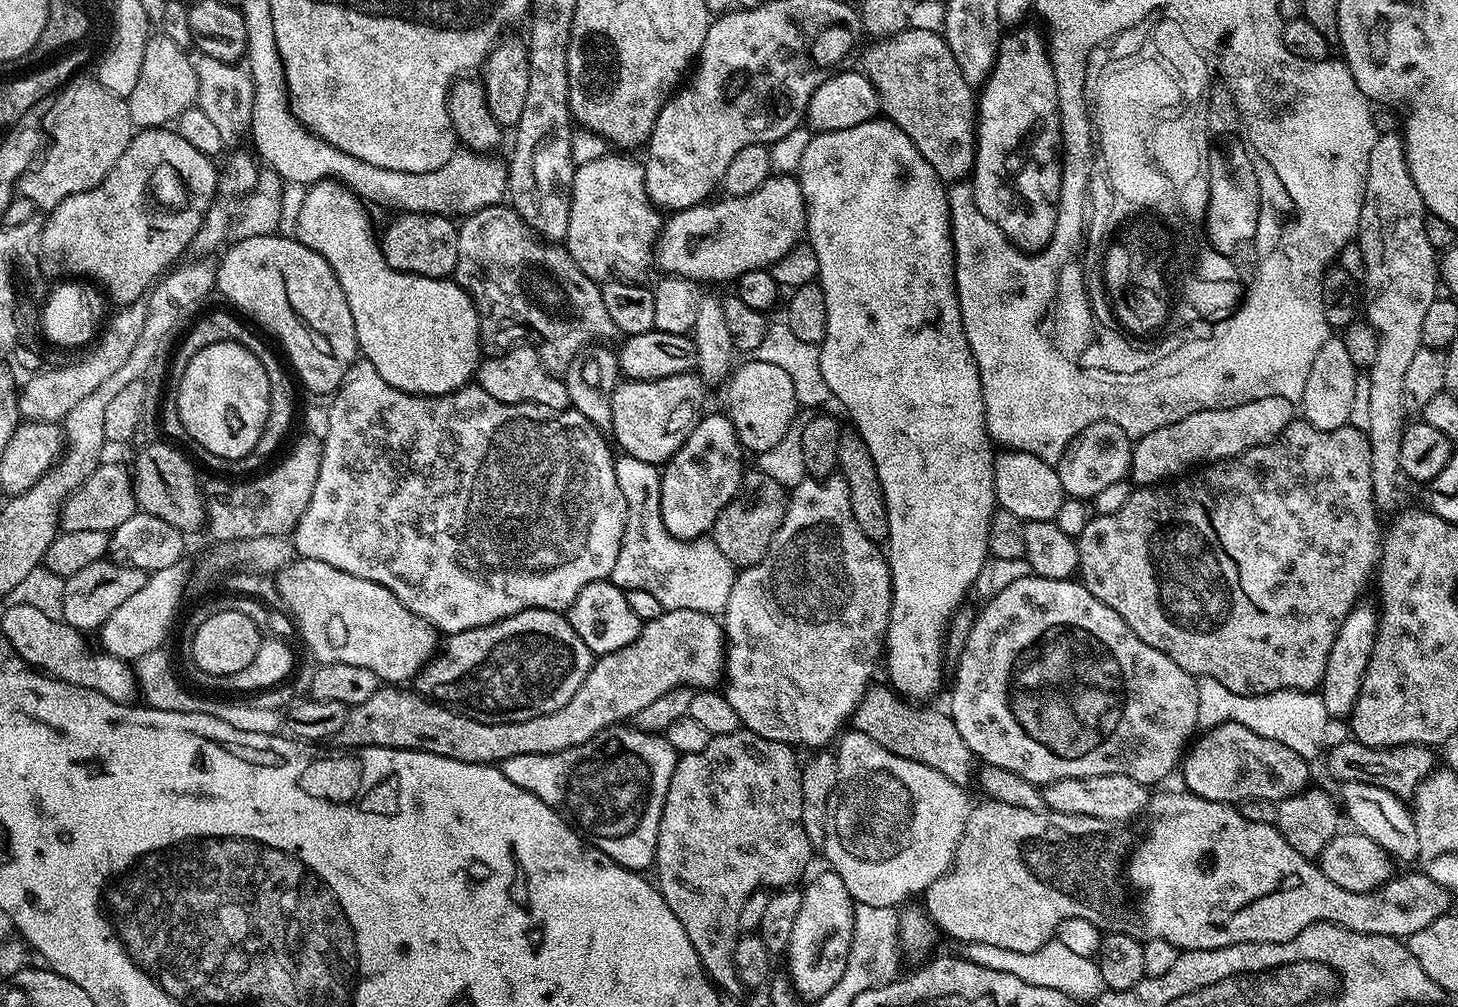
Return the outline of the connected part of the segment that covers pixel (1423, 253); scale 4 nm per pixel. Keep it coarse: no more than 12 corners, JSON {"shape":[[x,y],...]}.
{"shape":[[1399,131],[1370,150],[1358,243],[1372,502],[1402,480],[1406,370],[1438,252]]}

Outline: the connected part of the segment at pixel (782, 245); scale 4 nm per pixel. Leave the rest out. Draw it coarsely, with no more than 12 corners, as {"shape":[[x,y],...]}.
{"shape":[[795,175],[673,211],[661,273],[736,282],[805,239]]}

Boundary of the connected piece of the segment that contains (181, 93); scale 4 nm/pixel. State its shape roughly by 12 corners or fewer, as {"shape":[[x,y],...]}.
{"shape":[[163,34],[126,97],[137,129],[171,125],[196,104],[193,57]]}

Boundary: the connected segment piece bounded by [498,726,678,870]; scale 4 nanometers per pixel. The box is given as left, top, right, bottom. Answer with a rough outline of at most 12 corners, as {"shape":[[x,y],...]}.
{"shape":[[604,728],[498,767],[623,868],[651,869],[678,754]]}

